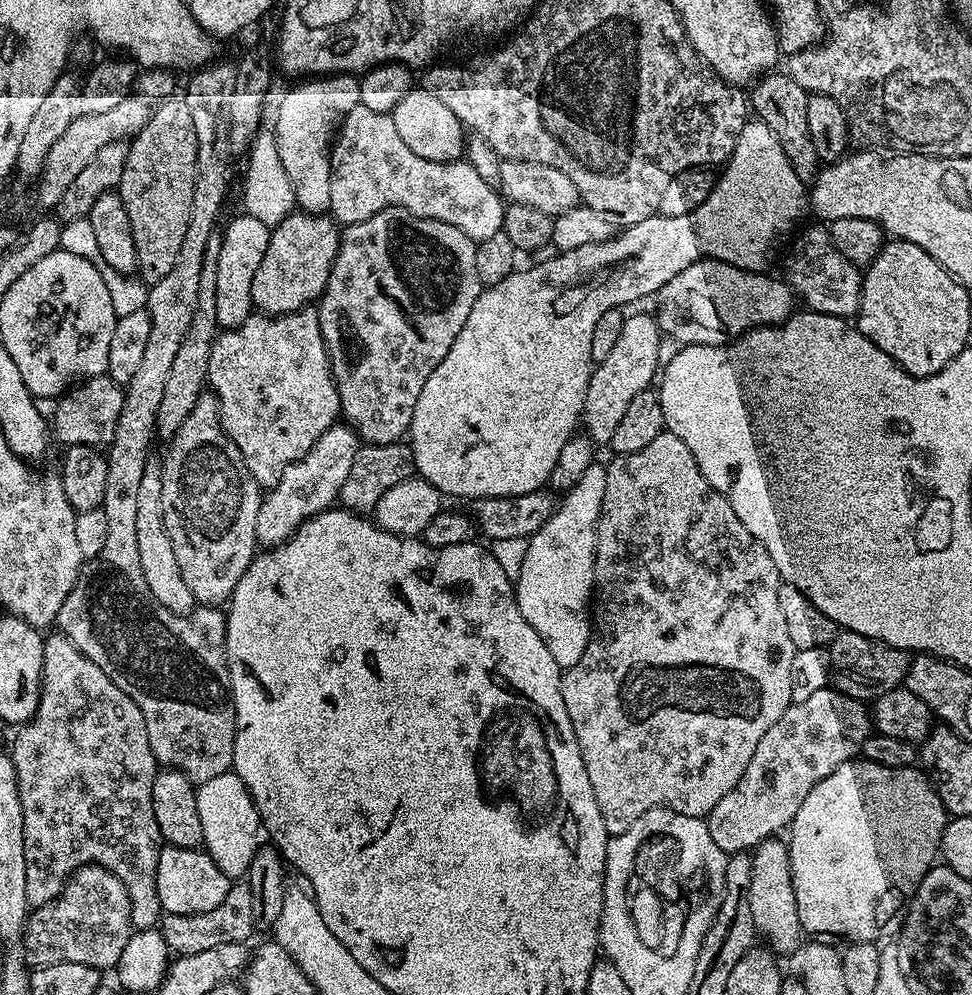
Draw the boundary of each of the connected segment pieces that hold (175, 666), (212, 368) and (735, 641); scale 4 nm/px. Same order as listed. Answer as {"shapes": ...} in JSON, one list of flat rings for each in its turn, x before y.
{"shapes":[[[220,63,206,64,193,71,188,89,182,92,182,99,186,106,190,106,194,132,198,134,198,174,194,178,194,206,190,206,190,226,186,226,186,235,178,249,178,258,174,258,174,267,167,272,166,278,151,285,148,290,146,310,150,314,150,334,146,338,146,347,142,350,138,367,130,377,130,382,123,385,122,412,118,414,114,438,106,448,106,494,102,505,108,523,105,545,97,556,85,559,81,564,80,577,74,582,70,594,66,594,66,602,62,602,62,610,54,621,62,635,79,652,86,654,86,658,90,658,90,662,94,662,94,666,98,666,98,670,102,670,102,674,106,674,106,678,110,678,110,682,122,690,122,694,129,696,138,710,142,710,142,718,146,718,150,750,157,765,183,772,196,786,210,782,210,778,218,778,218,774,229,771,232,766,236,711,228,687,226,616,216,606,196,606,188,615,178,616,152,597,138,562,138,530,134,527,134,521,138,514,142,470,146,470,146,462,150,459,148,450,156,433,158,402,162,402,166,378,178,355,178,346,182,346,190,330,190,318,194,314,194,306,198,306,198,277,202,275,206,242,210,242,210,234,218,231,216,219,228,200,228,186,232,182,234,153,228,145,228,123,230,94,234,94,237,65]],[[312,306,288,316,253,314,237,328,221,331,210,350,206,384,220,404,220,425,238,446,250,474,264,490,273,488,282,478,282,470,303,458,340,416,340,399,322,338,320,314]],[[665,430,658,434,658,438,654,438,654,442,642,446,642,450,621,452,611,458,613,460,607,461,606,464,606,494,602,497,602,510,598,514,598,522,596,523,596,565,594,566,596,582,594,585,592,637,588,640,586,650,582,650,582,658,578,658,578,662,574,662,574,666,563,669,560,685,562,686,562,702,566,702,566,714,570,714,570,722,574,726,574,734,580,747,582,762,586,766,586,778,590,778,590,786,594,790,594,798,598,802,598,810,602,814,602,822,606,826,608,835,614,837,630,830,630,826,634,826,634,822,638,822,638,818,642,818,642,814,655,808,668,808,672,812,687,816,707,817,708,813,714,810,714,806,718,806,718,802,722,802,724,795,730,794,730,790,734,790,734,786,738,786,738,778,742,778,742,774,746,774,746,766,750,762,750,757,754,755,754,749,758,746,762,734,766,734,766,730,770,730,770,726,774,726,774,722,778,722,778,718,782,718,784,711,793,704,790,694,790,665,794,662,794,654,797,649,794,642,790,642,790,634,786,631,786,617,782,614,782,605,778,602,778,586,782,581,778,566,774,566,774,558,770,558,766,546,762,546,762,542,758,542,758,538,754,538,754,534,750,534,750,530,746,530,746,526,742,526,742,518,738,518,738,514,734,514,734,506,730,506,730,502,718,490,714,490,714,486,710,486,710,482,706,482,702,470,698,470,698,462,694,462,694,454,690,454,690,449,686,447,686,442,682,442,682,438,678,438,678,434]]]}

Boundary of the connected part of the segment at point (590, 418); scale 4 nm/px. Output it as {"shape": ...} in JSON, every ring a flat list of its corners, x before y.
{"shape":[[636,312,633,316,625,315,620,336,608,357,602,358,602,362,593,367,592,377,586,386,582,428,593,445,611,445,614,429,618,427,619,420,630,406,631,399,653,387,662,364,660,340,662,341,662,333,656,325,655,315,648,313,647,316,644,312]]}

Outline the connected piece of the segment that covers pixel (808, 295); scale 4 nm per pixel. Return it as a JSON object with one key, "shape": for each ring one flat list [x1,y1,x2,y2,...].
{"shape":[[827,227,799,232,795,233,796,241,784,256,784,283,799,299,800,296,804,299,805,309,831,316,855,317,860,311,860,296,864,293,861,269,832,245,832,234]]}

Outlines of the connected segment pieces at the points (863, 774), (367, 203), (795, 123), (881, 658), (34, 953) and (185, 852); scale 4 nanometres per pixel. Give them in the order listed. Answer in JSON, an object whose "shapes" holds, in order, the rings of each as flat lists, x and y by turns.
{"shapes":[[[857,758,842,762,834,774,826,774,810,794,806,794,806,802,798,809,798,814,792,819,790,833,792,840,788,844,789,864,792,871,792,886,794,898,797,902,797,914,800,924,805,933,821,932,821,937,845,936,845,941,855,942,858,940,875,941,876,937,876,903,887,894,891,888,897,888,900,892,911,894,922,882,922,878,927,874,929,868,937,863,940,852,940,839,944,836,944,826,950,819,949,813,944,811,944,804,940,800,940,795,936,792,936,786,928,779,927,775,919,767,909,766,906,768,891,768,882,766,873,760]],[[359,104,354,110,350,110,350,114,348,116,345,116,339,129,338,129,338,135,335,137,332,150,331,150,331,158,332,158,332,178,330,180,330,200,332,202,332,207,330,209,331,215,335,217,337,221,341,225,347,226,350,224,357,224,358,222,362,222,366,218,370,218,375,212,378,210,382,210,383,208,405,208,406,210,410,210,414,214,418,214,422,218,434,218,435,220,441,220,442,222,450,222,450,226,458,226,458,230,462,230,464,234,469,236,472,240,475,240,477,242,481,240,485,240,486,238,491,238,494,234,498,234,501,232,501,230,504,227,504,210,506,207,505,201,502,199,500,201,500,196,498,193,496,193,497,189,494,187,494,185,490,181,486,181,484,178,482,178,481,175,478,174,478,171,472,166,470,163,467,162,455,162,455,163,444,163,444,162,434,162,434,161,427,161,426,158,420,158,417,154,414,154,414,151,410,150,409,146,406,146,406,143,403,142,402,137,400,134,398,134,398,129,395,126,394,122,392,121,391,115,386,112,379,112,378,110,370,110,366,105]],[[773,70,760,77,751,85,750,108,753,113,763,122,778,138,778,146,786,154,790,166,794,166,794,174,802,182,811,182,816,179,816,173,821,167,821,160,818,158,818,150,814,150,814,141,810,138,810,126,806,122,806,106,810,93,802,90,794,78,790,78,783,71]],[[837,631,828,648,832,667,831,687,842,694,853,696,861,702,871,702,877,696,886,694,886,690,901,687,908,678,910,656,905,649,892,648,878,640,866,638,858,632]],[[86,864,68,877,59,895,29,911,22,933,22,952,32,966,81,964,112,970,133,931,132,903,125,884,104,867]],[[169,844,161,847,158,854,156,885,158,902,167,915,189,916,214,910,214,906,221,904,228,893,230,877,222,874,222,870,214,866,214,858,210,858,210,854,199,847,179,848]]]}

